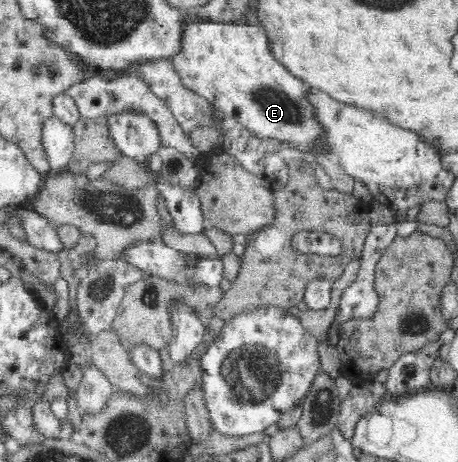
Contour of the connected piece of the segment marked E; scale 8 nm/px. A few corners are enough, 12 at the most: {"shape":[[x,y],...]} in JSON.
{"shape":[[189,22],[171,61],[228,122],[331,153],[259,24]]}

